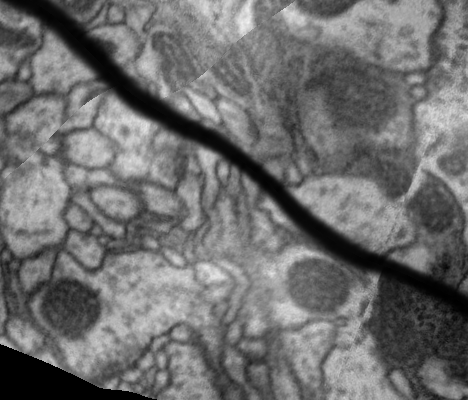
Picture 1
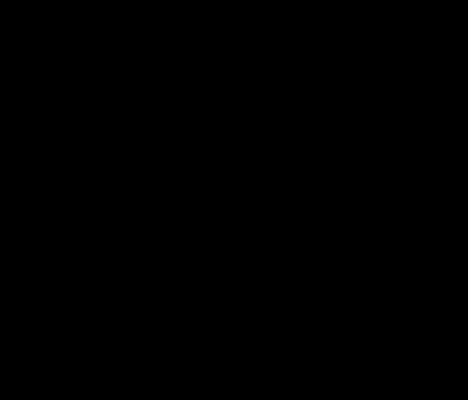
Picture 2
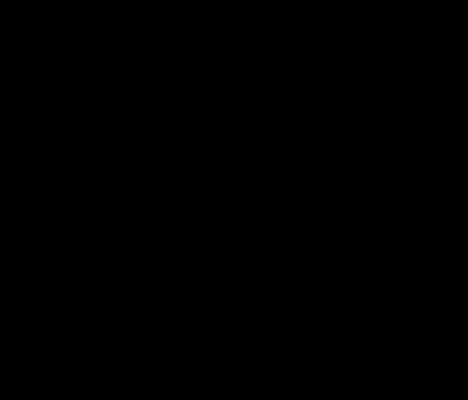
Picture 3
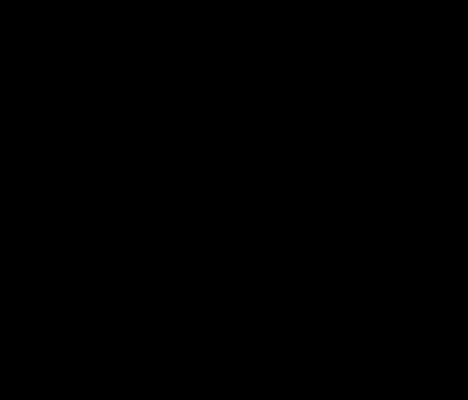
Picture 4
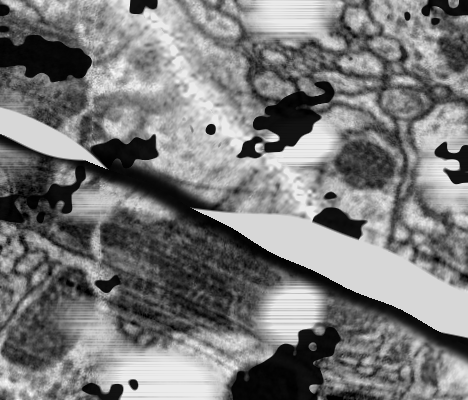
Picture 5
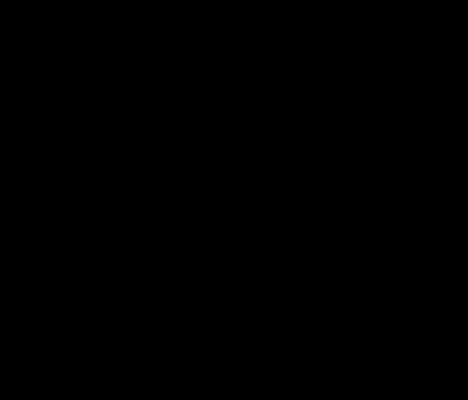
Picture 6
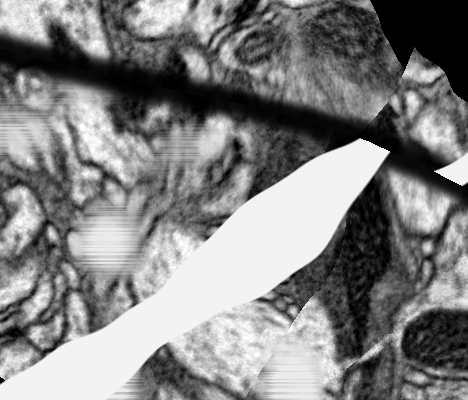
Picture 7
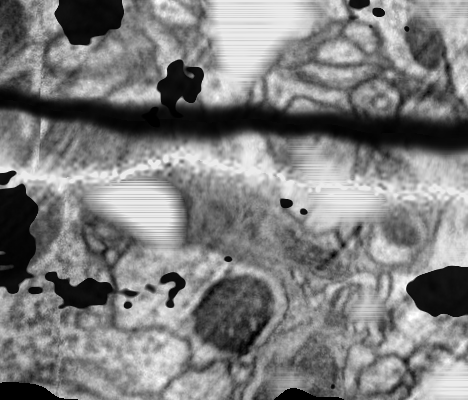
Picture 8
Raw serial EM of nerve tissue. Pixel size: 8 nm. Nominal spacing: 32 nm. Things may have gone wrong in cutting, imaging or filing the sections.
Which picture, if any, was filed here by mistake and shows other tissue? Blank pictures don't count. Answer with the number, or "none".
none

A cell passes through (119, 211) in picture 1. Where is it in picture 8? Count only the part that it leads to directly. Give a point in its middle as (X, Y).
(341, 52)

